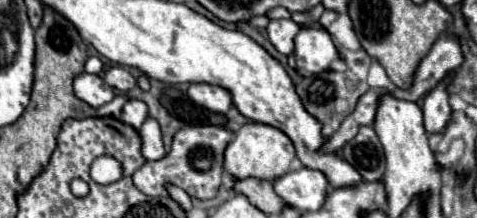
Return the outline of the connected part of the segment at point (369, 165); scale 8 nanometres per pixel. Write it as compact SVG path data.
M363 125L359 133L343 145L343 159L357 169L365 181L379 181L385 173L385 155L373 127Z

